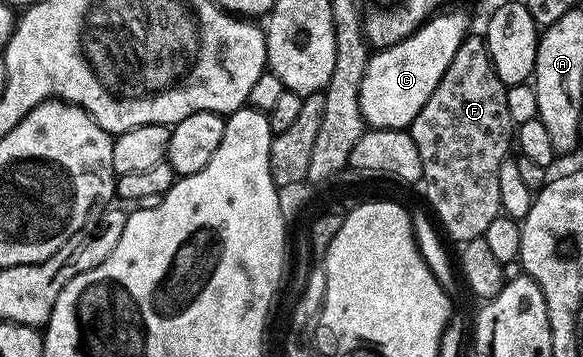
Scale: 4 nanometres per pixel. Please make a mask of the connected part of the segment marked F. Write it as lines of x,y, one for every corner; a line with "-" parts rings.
469,37
462,41
462,45
458,45
458,53
454,53
450,69
442,73
438,89
430,93
430,101
422,105
410,128
414,145
418,145
418,157
422,157
422,188
447,233
457,243
481,238
488,225
501,214
498,169
502,161
509,158
508,146
511,148
514,143
514,124
510,109
506,109
507,92
508,88
498,73
494,73
494,65
483,38

